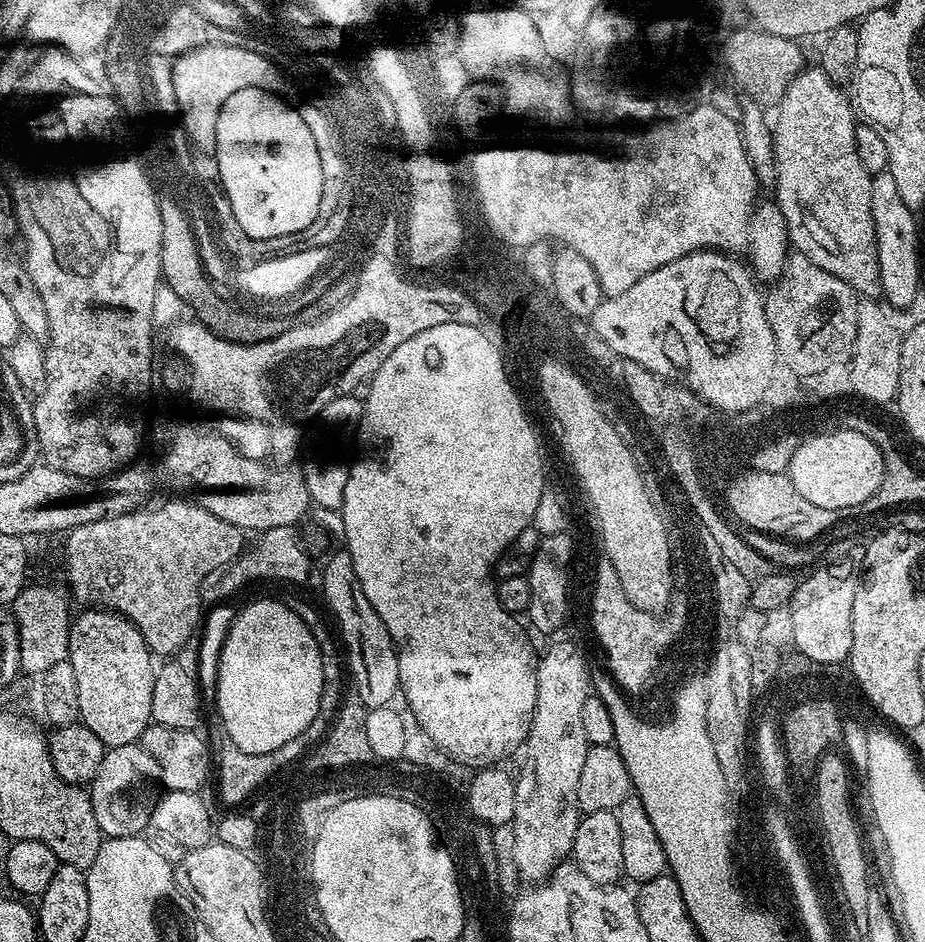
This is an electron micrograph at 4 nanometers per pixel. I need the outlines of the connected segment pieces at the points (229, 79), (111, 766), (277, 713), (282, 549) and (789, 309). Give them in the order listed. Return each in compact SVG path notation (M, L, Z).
M230 45L230 46L202 46L201 48L195 48L194 50L190 50L189 52L184 52L182 55L176 57L176 61L172 64L172 81L174 82L174 98L176 99L176 104L179 108L180 113L180 123L183 125L184 132L188 137L188 143L191 145L193 149L197 148L199 155L204 158L211 157L213 153L216 151L216 119L218 118L218 114L222 110L222 106L226 102L226 98L230 98L230 94L238 94L238 90L250 90L252 87L246 86L246 68L242 66L244 64L244 56L252 56L254 58L258 58L260 62L266 62L266 66L274 66L273 61L269 59L267 55L264 55L260 52L255 52L254 50L240 48L238 45Z
M139 743L109 748L102 758L102 766L98 766L98 774L92 779L90 795L94 806L94 818L98 818L98 826L105 837L109 836L138 836L147 829L150 824L150 814L154 810L158 799L158 777L160 767Z
M256 600L253 604L246 605L237 616L235 613L234 619L229 623L228 637L224 640L224 649L220 651L220 669L216 675L214 695L216 695L216 708L220 711L217 712L218 719L224 724L223 734L239 749L246 750L246 754L258 755L278 750L280 746L286 746L286 742L290 742L290 738L298 738L298 734L305 732L310 726L310 722L314 722L314 718L318 714L326 671L324 664L326 664L326 658L318 650L318 642L314 642L314 634L310 634L306 622L302 622L302 618L298 618L295 607L287 608L280 600Z
M274 526L259 533L255 537L256 541L253 544L251 541L244 551L203 589L203 599L205 596L212 600L211 602L227 601L227 596L234 595L243 584L252 584L255 580L289 580L292 584L302 583L308 576L308 556L296 537L296 531L295 527Z
M792 252L789 253L788 260L784 263L782 274L776 281L773 281L773 284L769 288L771 288L771 290L765 295L764 309L766 310L767 321L771 324L771 329L774 331L777 361L785 371L788 371L796 378L809 378L821 374L826 368L836 366L839 363L848 364L851 361L852 341L857 336L857 306L859 301L856 293L848 283L842 282L840 278L835 278L834 275L822 270L821 267L814 266L805 255Z

